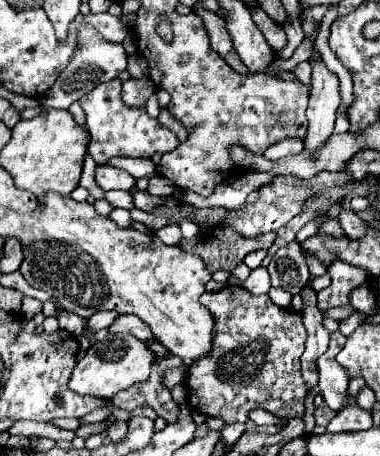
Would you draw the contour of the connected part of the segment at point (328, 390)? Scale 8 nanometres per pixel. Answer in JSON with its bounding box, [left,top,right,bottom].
[317,331,349,411]

